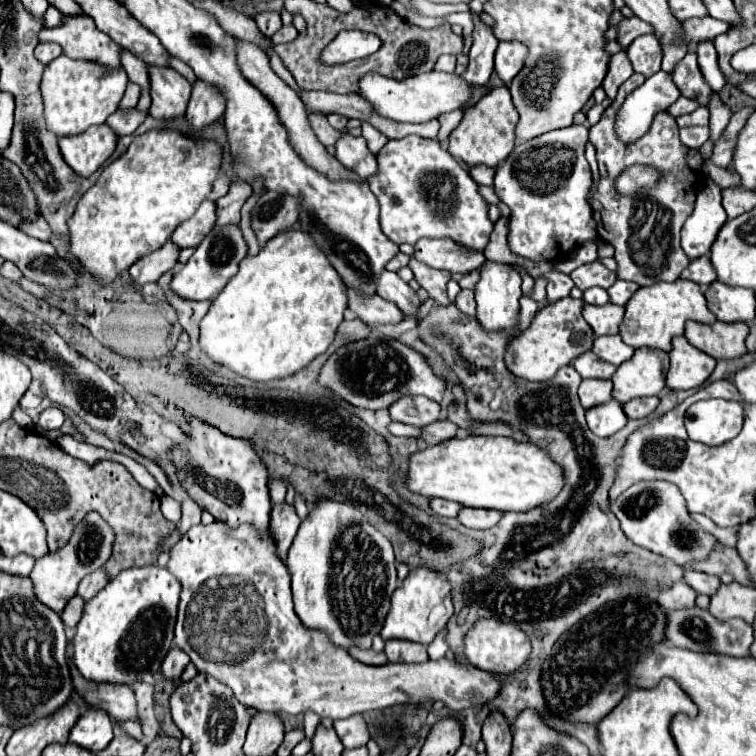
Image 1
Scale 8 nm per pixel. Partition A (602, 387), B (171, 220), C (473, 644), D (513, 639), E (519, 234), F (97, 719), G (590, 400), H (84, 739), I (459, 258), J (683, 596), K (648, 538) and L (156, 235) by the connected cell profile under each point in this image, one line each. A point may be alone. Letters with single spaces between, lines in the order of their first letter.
A G
B L
C D
E
F H
I
J
K

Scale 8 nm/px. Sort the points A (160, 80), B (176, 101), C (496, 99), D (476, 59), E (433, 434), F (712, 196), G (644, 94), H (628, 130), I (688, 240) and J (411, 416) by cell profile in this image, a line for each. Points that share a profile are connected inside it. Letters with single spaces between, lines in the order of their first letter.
A B
C
D
E
F I
G H
J

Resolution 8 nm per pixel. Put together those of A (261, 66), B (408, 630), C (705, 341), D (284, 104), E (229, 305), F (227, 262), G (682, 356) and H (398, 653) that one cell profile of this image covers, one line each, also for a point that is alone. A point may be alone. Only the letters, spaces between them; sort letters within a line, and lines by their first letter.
A D
B
C
E
F
G
H

